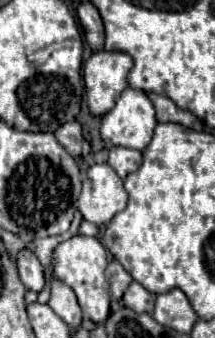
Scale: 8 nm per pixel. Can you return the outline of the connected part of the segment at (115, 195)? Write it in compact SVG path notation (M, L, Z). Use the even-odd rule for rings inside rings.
M109 163L91 165L83 179L77 208L83 219L95 225L107 225L113 215L127 207L127 191L121 177Z

